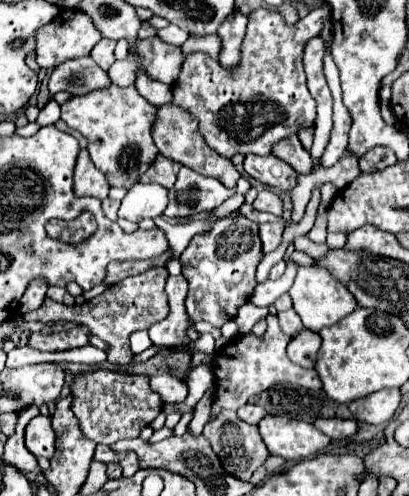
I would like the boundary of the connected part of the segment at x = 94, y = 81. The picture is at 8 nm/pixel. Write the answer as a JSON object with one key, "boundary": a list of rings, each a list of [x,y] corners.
{"boundary":[[[90,55],[78,57],[74,61],[64,61],[52,71],[50,77],[50,93],[70,93],[70,95],[86,95],[94,89],[108,89],[110,75],[92,61]]]}

